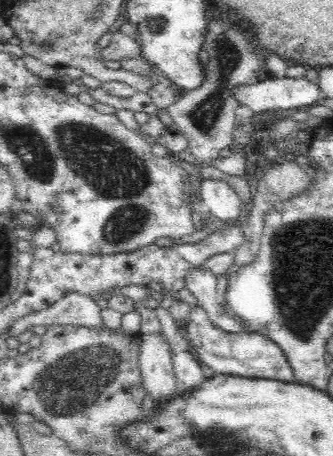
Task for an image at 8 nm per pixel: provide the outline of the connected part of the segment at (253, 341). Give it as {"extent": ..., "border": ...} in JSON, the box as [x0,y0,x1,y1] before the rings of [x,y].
{"extent":[184,306,294,382],"border":[[[201,306],[190,309],[184,333],[198,360],[214,369],[215,374],[294,382],[293,369],[275,341],[256,332],[225,332],[210,322],[209,316]]]}

